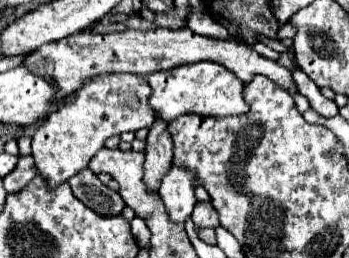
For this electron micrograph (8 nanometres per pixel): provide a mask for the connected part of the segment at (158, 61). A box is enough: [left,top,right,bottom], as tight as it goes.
[24,28,292,96]

